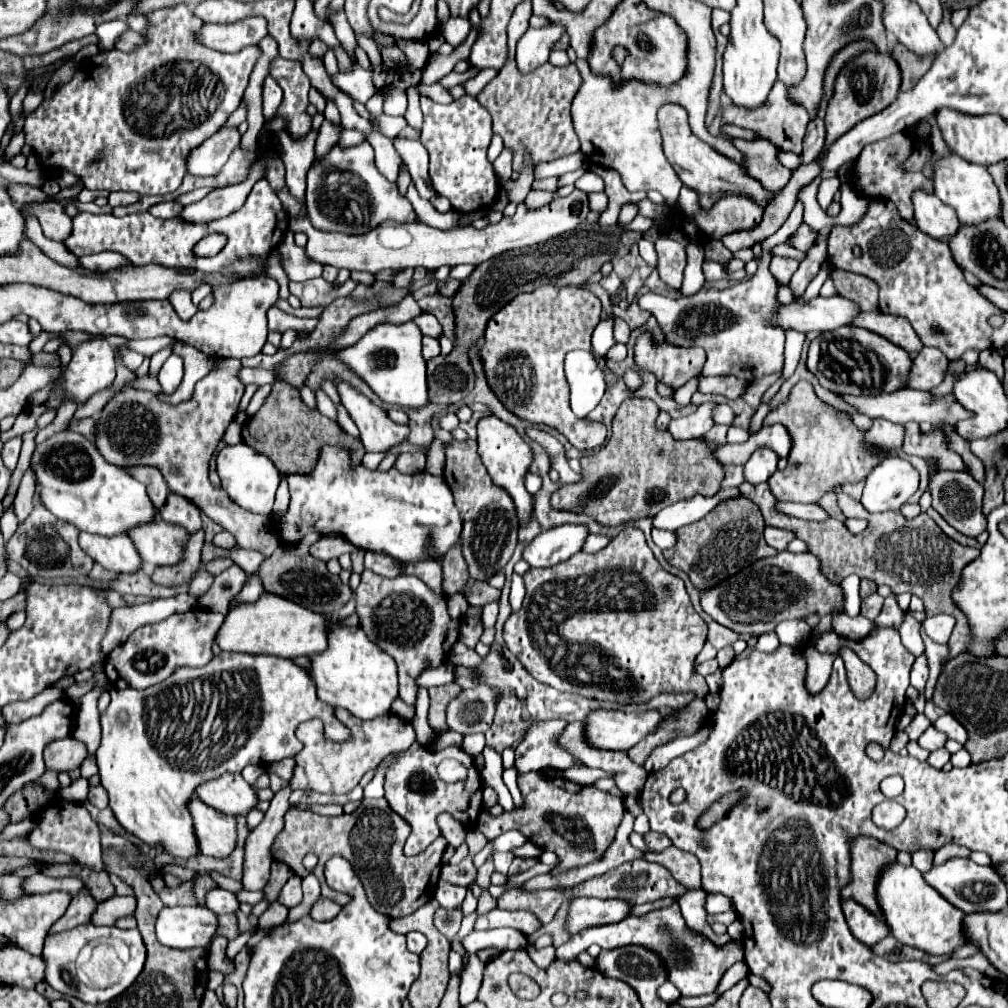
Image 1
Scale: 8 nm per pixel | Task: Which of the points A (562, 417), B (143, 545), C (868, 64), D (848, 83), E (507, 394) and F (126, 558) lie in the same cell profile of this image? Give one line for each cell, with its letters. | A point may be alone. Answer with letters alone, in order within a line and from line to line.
A E
B
C D
F

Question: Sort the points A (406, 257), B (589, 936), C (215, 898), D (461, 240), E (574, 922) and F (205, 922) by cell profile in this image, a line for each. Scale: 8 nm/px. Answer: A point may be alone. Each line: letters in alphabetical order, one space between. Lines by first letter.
A D
B
C
E
F

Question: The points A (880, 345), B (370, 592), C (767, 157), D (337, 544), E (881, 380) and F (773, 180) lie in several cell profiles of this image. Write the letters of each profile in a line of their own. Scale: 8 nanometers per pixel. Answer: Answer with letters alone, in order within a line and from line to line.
A E
B
C F
D

